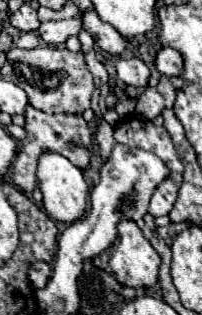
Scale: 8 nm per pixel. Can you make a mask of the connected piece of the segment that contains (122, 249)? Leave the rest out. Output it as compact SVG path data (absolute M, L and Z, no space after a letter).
M133 220L119 222L117 238L111 246L109 268L113 276L131 288L151 288L157 284L161 258Z

